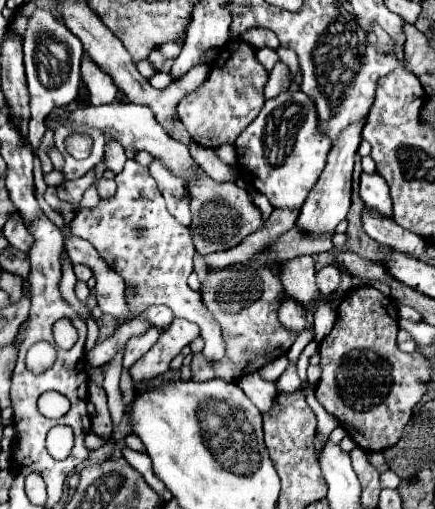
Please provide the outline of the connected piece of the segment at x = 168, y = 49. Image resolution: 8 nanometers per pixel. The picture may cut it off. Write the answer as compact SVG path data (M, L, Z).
M188 20L188 24L186 24L186 30L184 30L184 34L182 36L178 36L178 42L166 42L160 50L162 50L162 54L168 58L168 60L174 60L176 56L178 56L178 52L180 52L180 48L182 48L182 44L184 44L184 38L186 38L186 32L188 32L188 26L190 26L190 20Z

